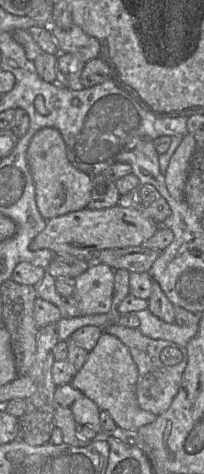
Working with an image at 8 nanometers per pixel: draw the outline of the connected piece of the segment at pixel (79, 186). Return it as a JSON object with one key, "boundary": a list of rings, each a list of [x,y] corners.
{"boundary":[[[43,128],[33,136],[27,149],[27,162],[35,185],[36,205],[46,220],[88,206],[92,193],[91,176],[69,162],[65,142],[57,129]]]}

